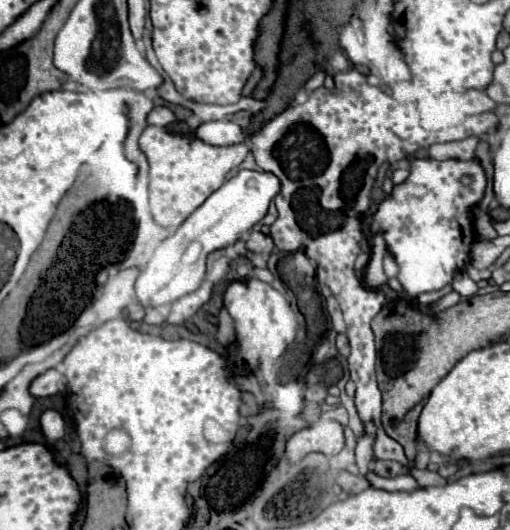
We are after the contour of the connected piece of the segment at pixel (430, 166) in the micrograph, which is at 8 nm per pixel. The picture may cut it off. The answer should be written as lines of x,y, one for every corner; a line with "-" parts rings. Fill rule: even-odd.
414,160
410,164
410,176
404,184
394,186
392,194
386,196
380,206
378,212
374,214
374,230
382,232
388,250
394,254
400,272
398,272
398,280
404,288
404,292
410,298
416,298
422,292
430,292
430,290
442,290
446,284
452,282
454,274
458,270
464,270
470,264
470,246
474,244
474,226
472,226
472,206
476,202
482,200
486,188
486,176
482,166
476,160
470,162
460,162
460,160
-
464,176
470,176
472,182
470,184
462,184
460,180

